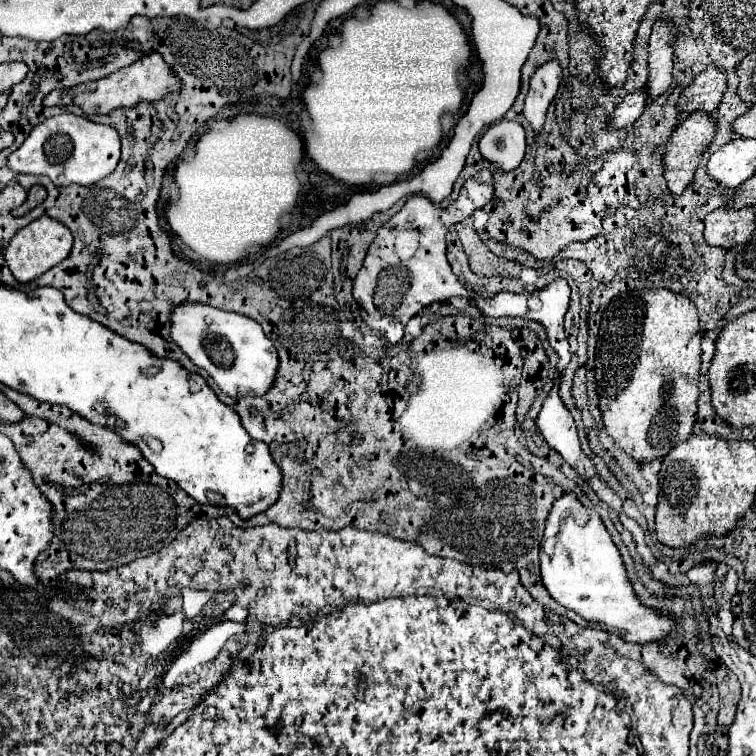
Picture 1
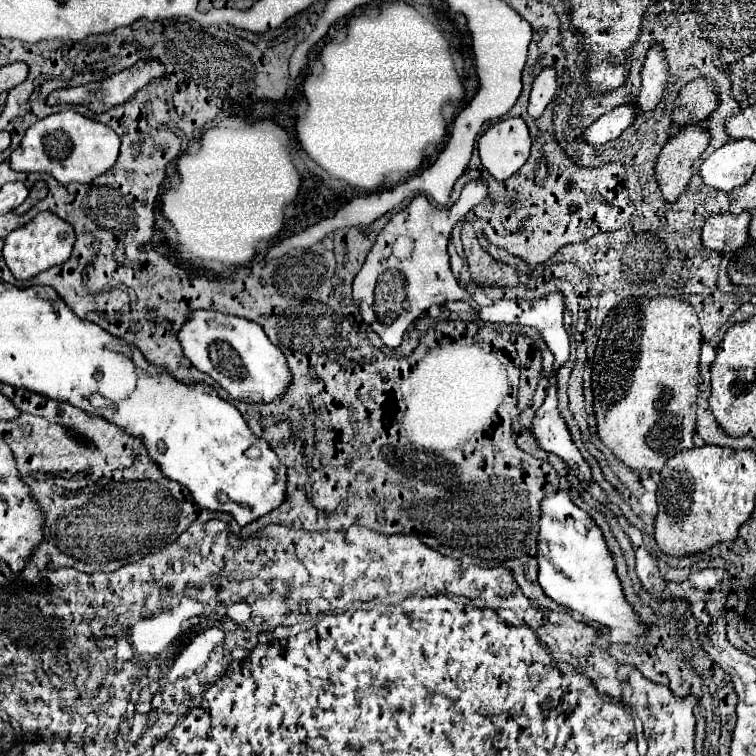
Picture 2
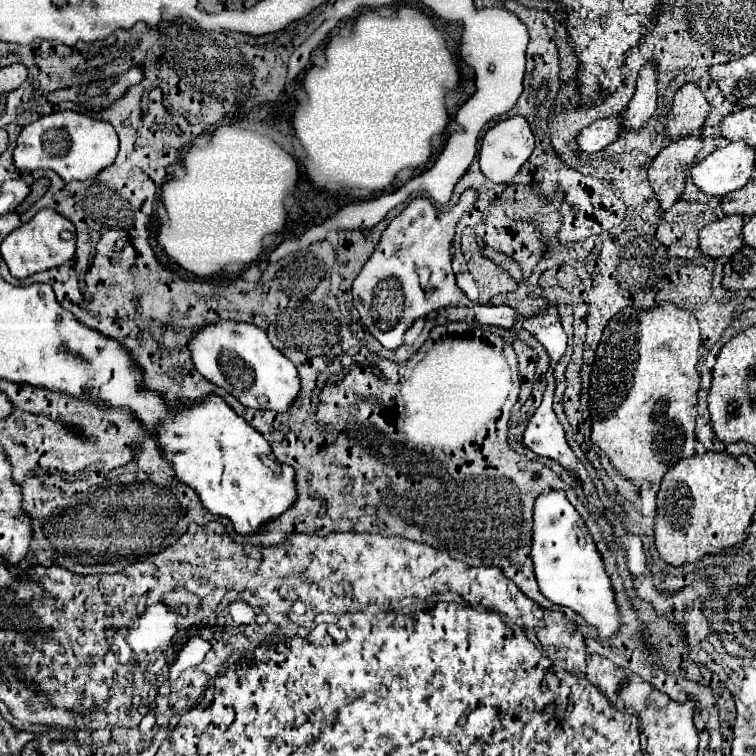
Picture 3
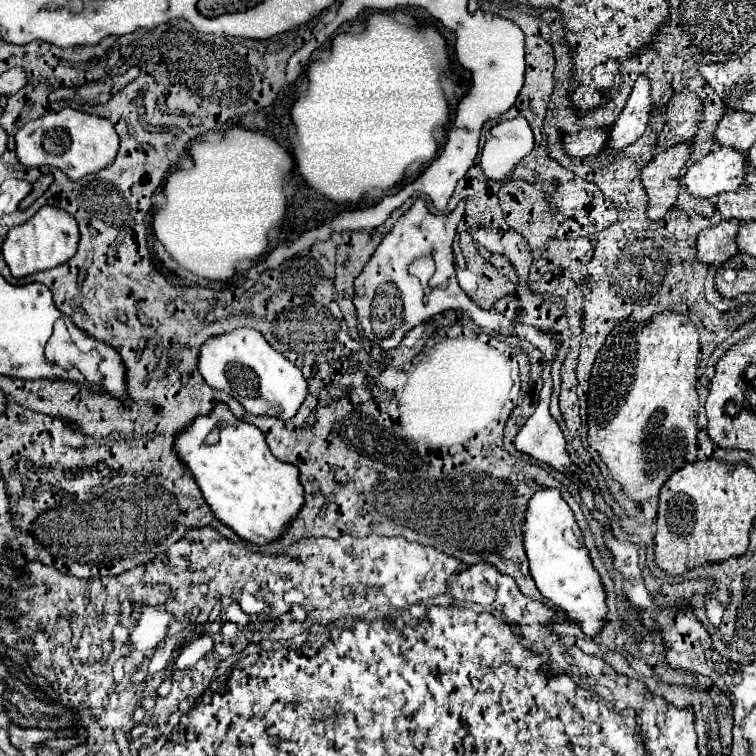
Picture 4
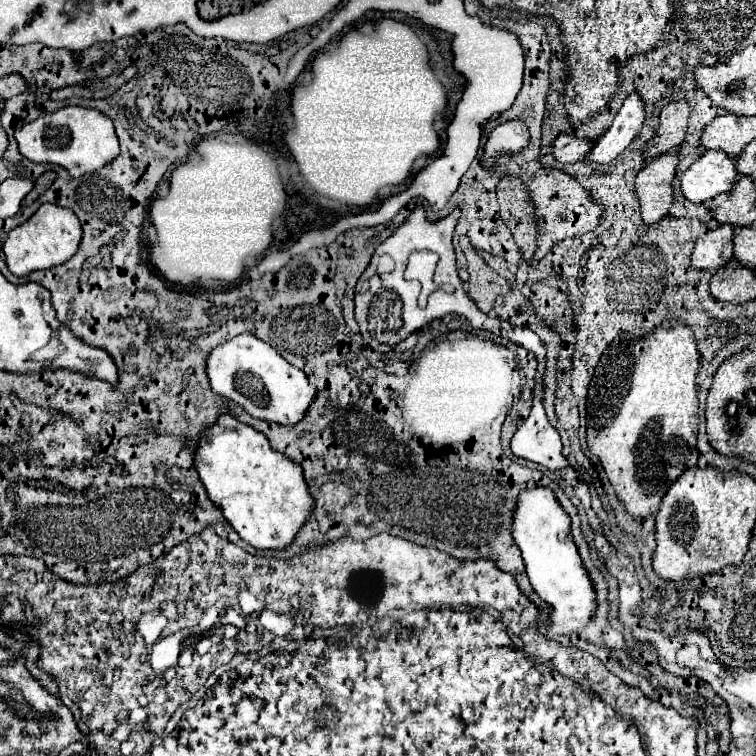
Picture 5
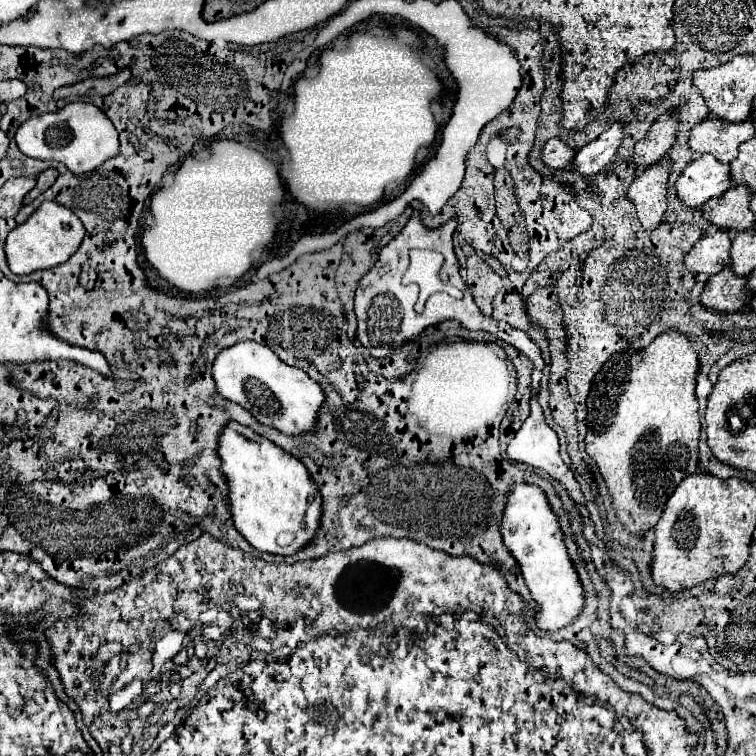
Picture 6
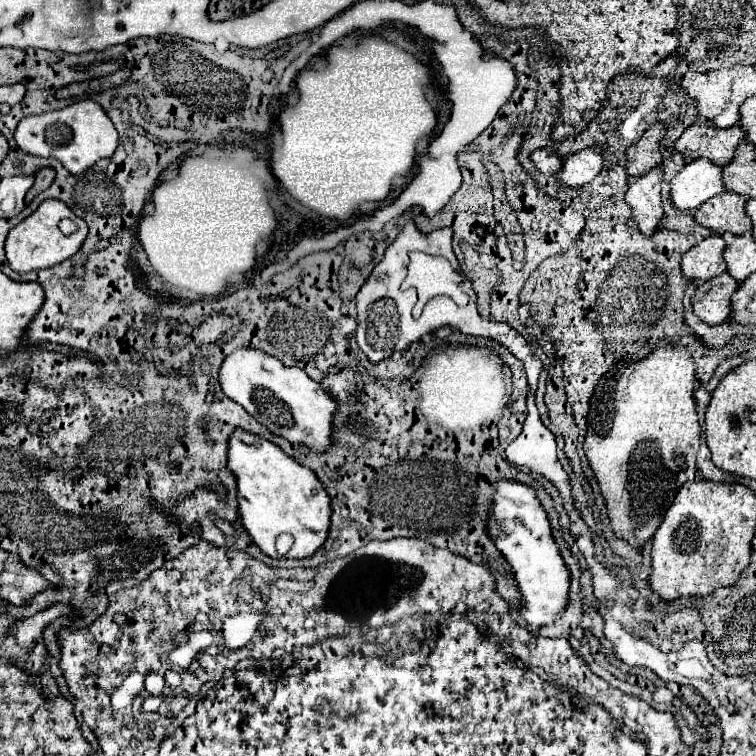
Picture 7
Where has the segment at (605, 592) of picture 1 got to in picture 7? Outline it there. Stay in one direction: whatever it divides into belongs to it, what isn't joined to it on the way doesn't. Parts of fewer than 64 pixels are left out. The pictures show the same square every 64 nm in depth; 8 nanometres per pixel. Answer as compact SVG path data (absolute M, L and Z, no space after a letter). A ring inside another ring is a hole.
M500 480L492 496L486 528L490 540L496 544L496 548L512 568L516 588L522 594L522 604L518 608L520 616L532 626L544 626L552 622L568 604L570 574L564 560L560 558L548 516L540 506L534 490L520 482Z

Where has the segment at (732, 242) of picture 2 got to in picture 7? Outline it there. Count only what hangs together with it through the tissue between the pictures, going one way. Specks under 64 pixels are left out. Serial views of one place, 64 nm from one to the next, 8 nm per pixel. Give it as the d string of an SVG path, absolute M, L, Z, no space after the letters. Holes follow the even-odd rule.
M712 234L710 238L704 238L696 242L684 256L682 256L682 274L688 280L710 280L720 276L726 270L722 252L726 244L722 236Z

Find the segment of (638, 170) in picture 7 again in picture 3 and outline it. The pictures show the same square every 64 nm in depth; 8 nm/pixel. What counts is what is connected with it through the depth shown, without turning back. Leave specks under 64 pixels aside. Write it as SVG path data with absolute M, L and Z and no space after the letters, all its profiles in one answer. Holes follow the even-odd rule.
M696 84L682 86L672 100L672 110L668 114L664 132L666 138L698 134L708 116L708 110L710 104L706 102Z

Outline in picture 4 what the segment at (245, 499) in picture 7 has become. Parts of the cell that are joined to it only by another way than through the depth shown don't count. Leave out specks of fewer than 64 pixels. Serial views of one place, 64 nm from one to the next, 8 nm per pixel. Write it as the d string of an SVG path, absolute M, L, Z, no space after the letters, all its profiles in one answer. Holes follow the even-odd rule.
M216 404L208 416L198 416L178 434L174 450L192 470L216 518L246 542L266 546L280 540L304 506L298 468L272 456L264 434L256 426L238 420L224 404Z

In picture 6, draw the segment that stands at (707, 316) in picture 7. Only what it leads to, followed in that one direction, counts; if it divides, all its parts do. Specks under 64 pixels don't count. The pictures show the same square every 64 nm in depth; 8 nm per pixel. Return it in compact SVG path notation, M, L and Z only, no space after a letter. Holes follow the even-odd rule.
M726 266L720 274L710 276L700 294L700 306L716 310L720 314L732 314L744 308L746 294L746 278L738 278L730 266Z

